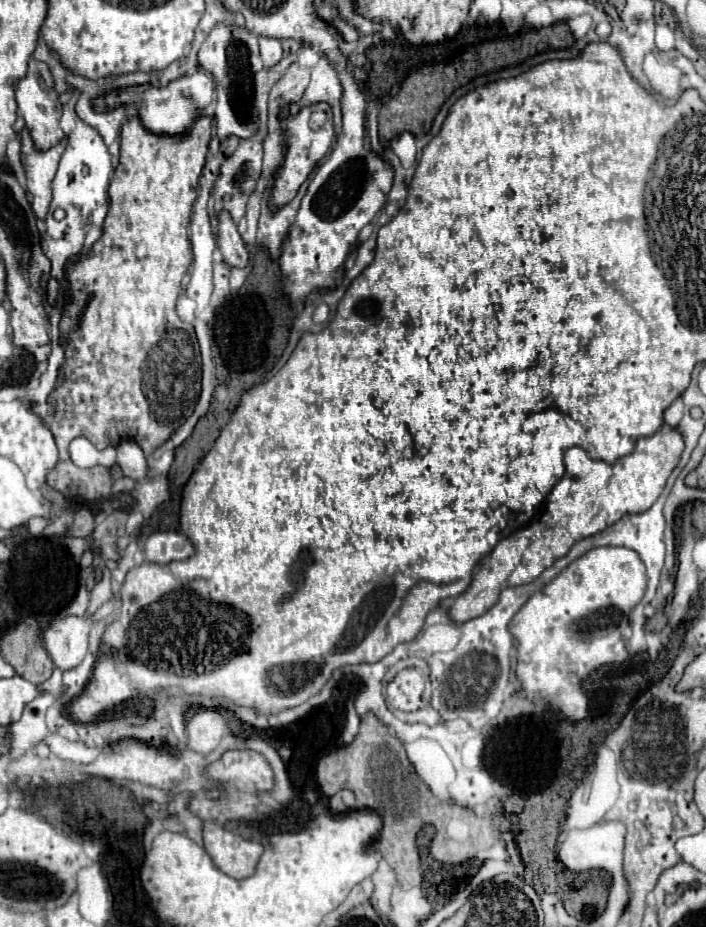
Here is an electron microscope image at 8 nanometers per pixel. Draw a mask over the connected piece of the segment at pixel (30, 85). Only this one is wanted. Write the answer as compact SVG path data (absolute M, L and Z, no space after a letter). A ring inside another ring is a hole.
M35 58L29 60L27 76L19 80L15 95L17 98L18 116L25 119L25 126L29 130L31 138L33 138L35 150L45 152L45 150L49 150L51 146L59 144L65 138L65 132L59 128L59 118L63 114L61 102L59 102L59 96L55 92L55 82L53 82L51 70L49 70L49 66L45 62L35 60Z

